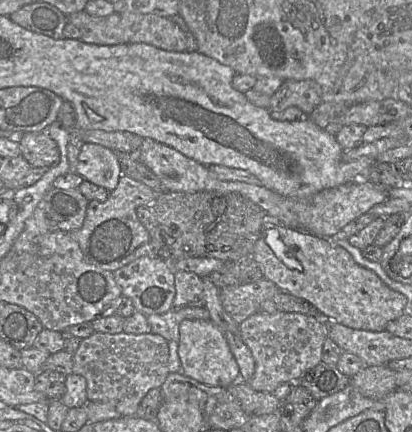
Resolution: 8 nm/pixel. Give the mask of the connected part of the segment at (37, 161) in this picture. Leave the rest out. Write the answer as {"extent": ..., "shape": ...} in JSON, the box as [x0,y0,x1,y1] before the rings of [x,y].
{"extent":[17,131,60,169],"shape":[[[46,131],[20,135],[17,139],[21,156],[32,168],[50,169],[60,162],[60,150],[57,143]]]}

